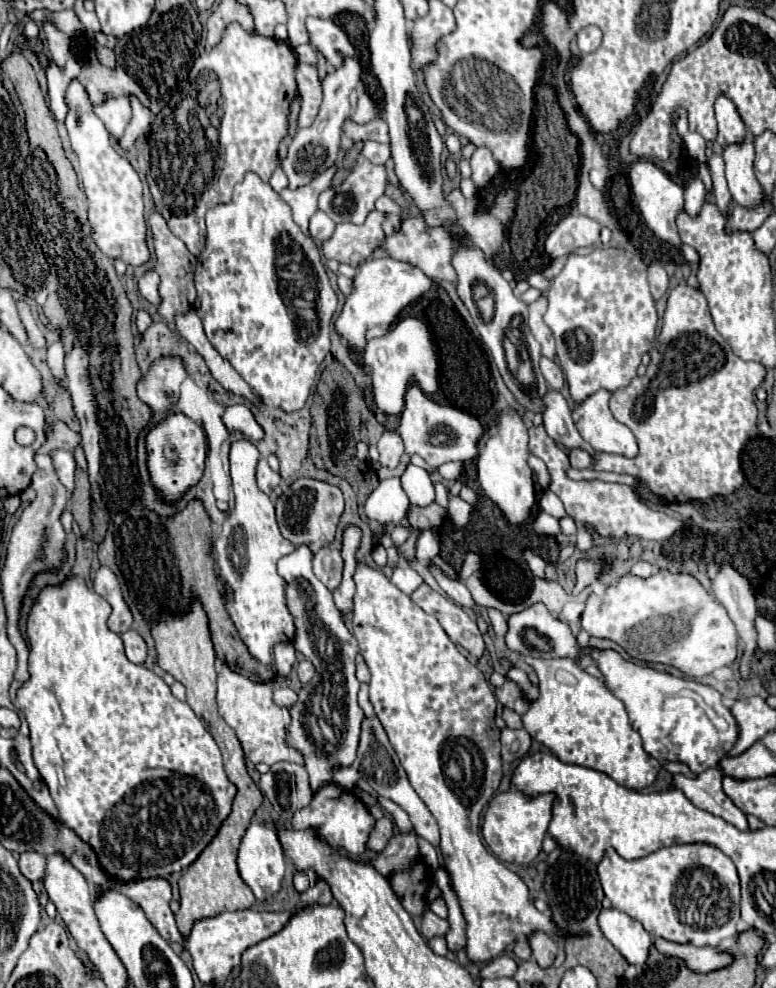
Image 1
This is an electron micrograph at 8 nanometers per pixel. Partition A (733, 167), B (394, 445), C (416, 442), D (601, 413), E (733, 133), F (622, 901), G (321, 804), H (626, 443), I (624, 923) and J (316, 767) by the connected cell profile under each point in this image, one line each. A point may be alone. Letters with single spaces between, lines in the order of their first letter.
A
B
C
D H
E
F
G
I
J

